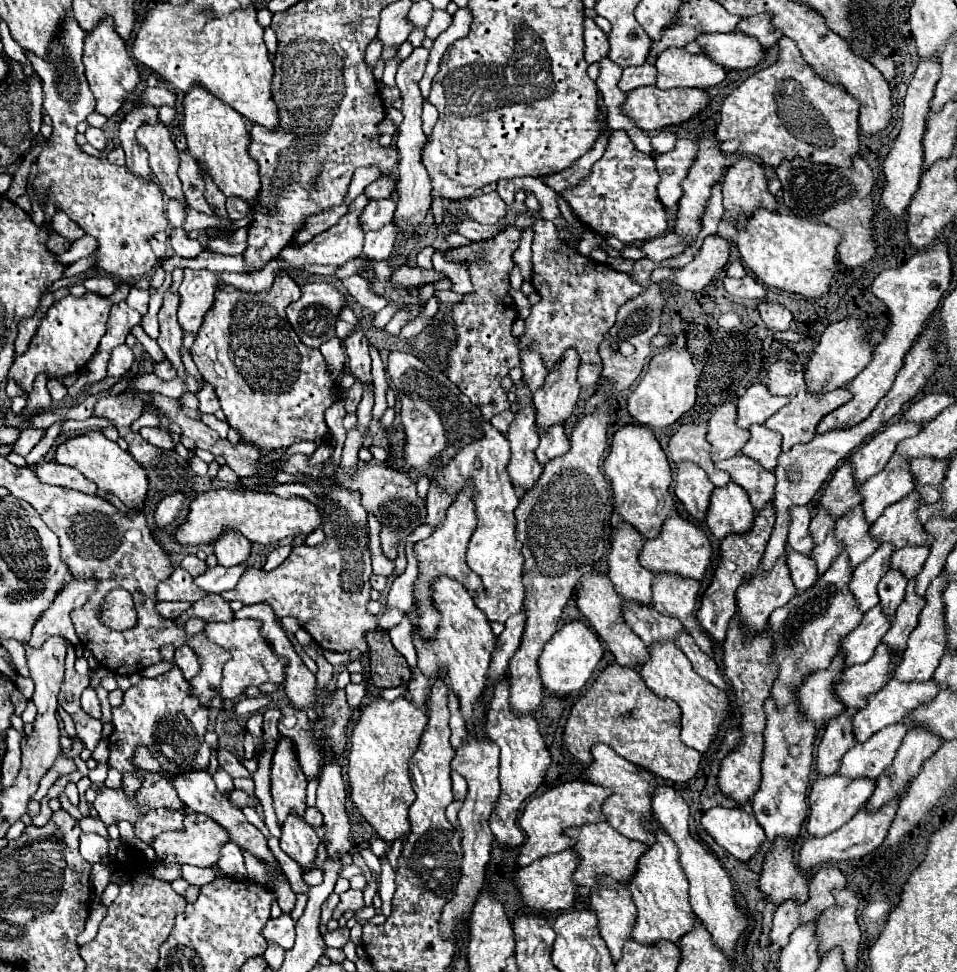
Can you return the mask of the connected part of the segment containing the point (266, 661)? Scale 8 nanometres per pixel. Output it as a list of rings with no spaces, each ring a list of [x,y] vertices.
[[[232,620],[230,624],[210,622],[206,624],[204,634],[210,642],[222,646],[230,654],[230,660],[224,664],[224,672],[222,672],[222,684],[220,684],[222,702],[240,698],[248,686],[260,686],[266,682],[282,684],[286,662],[274,656],[274,652],[270,652],[270,646],[266,644],[266,640],[258,636],[258,624],[254,624],[254,620]]]

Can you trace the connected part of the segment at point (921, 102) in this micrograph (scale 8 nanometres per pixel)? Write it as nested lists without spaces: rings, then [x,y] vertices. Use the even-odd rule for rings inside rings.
[[[920,60],[918,68],[914,72],[912,82],[908,84],[906,96],[904,96],[904,118],[902,118],[902,130],[900,134],[890,142],[890,150],[884,158],[884,176],[886,176],[886,184],[882,190],[882,204],[890,210],[890,214],[894,218],[902,218],[908,204],[912,202],[918,184],[920,184],[920,176],[922,176],[922,136],[926,132],[926,116],[928,116],[928,108],[930,108],[930,100],[934,94],[934,86],[938,82],[938,60]]]

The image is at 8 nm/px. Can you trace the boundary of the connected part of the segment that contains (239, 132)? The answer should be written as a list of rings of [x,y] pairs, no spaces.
[[[194,84],[184,94],[184,134],[188,140],[188,152],[204,166],[206,174],[216,182],[216,186],[226,196],[240,196],[248,204],[252,204],[254,196],[258,194],[260,180],[258,166],[246,154],[250,136],[244,116],[240,112],[234,112],[234,108],[222,104],[222,100],[206,92],[202,86]]]

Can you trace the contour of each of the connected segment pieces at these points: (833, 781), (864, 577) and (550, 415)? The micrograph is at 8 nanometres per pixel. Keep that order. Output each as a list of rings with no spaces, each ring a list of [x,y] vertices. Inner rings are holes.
[[[828,776],[818,778],[810,792],[810,816],[806,820],[806,830],[810,836],[826,836],[834,830],[838,830],[846,820],[850,820],[872,796],[876,788],[876,782],[866,778],[846,778],[846,776]]]
[[[882,544],[882,546],[876,548],[876,552],[868,560],[864,560],[852,572],[852,578],[850,578],[848,586],[850,586],[850,592],[856,598],[858,610],[862,614],[878,604],[876,584],[890,570],[892,552],[894,552],[894,548],[890,548],[890,544]]]
[[[566,350],[556,368],[548,372],[544,386],[534,394],[538,430],[546,432],[550,426],[564,424],[572,416],[580,394],[580,384],[576,380],[578,366],[578,354]]]

